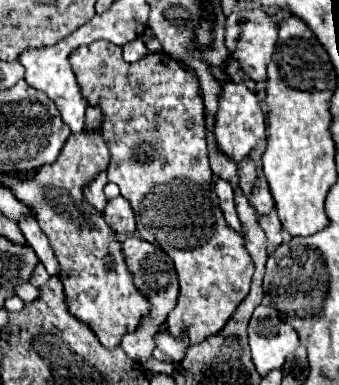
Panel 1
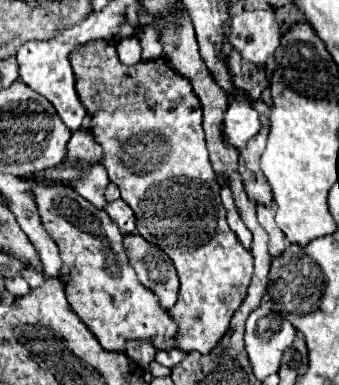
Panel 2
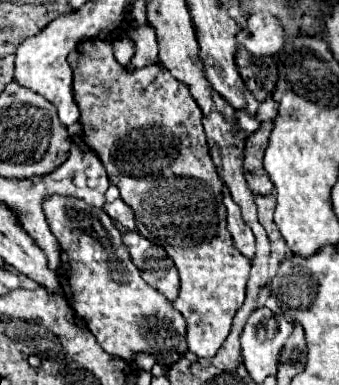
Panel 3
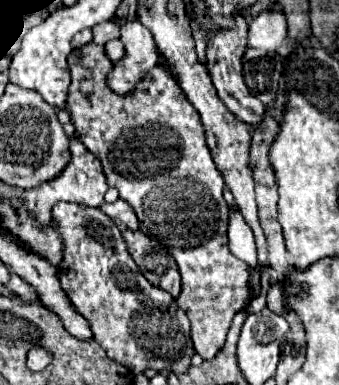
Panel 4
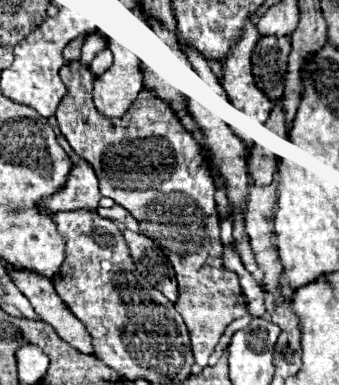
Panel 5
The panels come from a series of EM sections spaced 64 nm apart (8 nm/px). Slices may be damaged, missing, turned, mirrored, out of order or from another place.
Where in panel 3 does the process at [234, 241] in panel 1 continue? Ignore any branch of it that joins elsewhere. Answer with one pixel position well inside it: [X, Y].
[143, 124]

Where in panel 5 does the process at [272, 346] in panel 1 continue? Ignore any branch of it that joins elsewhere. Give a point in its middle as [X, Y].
[251, 367]

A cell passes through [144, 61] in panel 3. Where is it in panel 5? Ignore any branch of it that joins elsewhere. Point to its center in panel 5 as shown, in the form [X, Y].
[114, 93]

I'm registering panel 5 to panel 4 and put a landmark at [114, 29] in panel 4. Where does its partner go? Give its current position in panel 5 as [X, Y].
[105, 42]

